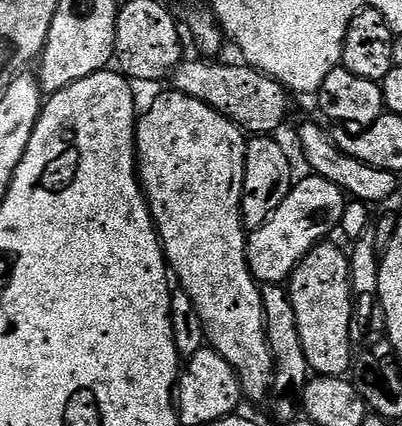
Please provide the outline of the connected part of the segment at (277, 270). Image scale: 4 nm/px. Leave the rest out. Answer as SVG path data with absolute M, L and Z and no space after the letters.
M306 175L293 184L291 193L287 195L282 205L262 226L255 228L248 237L249 267L256 282L263 286L279 286L285 284L299 268L297 267L306 255L322 240L333 228L341 224L348 197L344 191L338 189L332 181L320 175Z

